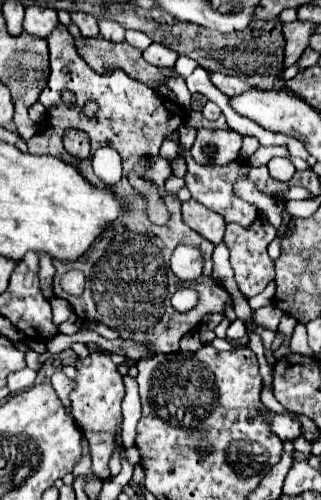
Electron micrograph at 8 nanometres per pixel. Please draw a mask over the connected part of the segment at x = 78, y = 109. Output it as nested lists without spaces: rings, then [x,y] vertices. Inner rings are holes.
[[[58,24],[58,28],[54,28],[54,34],[50,34],[50,38],[46,38],[46,40],[50,46],[50,76],[48,76],[46,88],[38,96],[40,104],[46,108],[46,120],[42,122],[40,130],[26,142],[28,152],[58,156],[66,162],[74,162],[80,168],[80,172],[86,178],[90,178],[92,184],[98,184],[96,174],[92,170],[92,160],[90,158],[78,160],[78,158],[70,156],[62,146],[64,130],[68,126],[74,126],[90,136],[92,152],[96,152],[100,146],[116,148],[118,154],[122,156],[122,162],[124,162],[124,174],[130,170],[136,170],[144,178],[150,178],[162,190],[166,180],[172,176],[172,166],[170,166],[170,160],[164,160],[158,156],[158,150],[160,150],[160,144],[164,142],[166,134],[170,134],[172,130],[178,130],[184,124],[186,110],[180,108],[178,104],[174,104],[172,100],[168,100],[166,96],[150,90],[146,84],[140,84],[140,82],[128,78],[122,70],[114,70],[108,76],[96,74],[86,62],[82,62],[82,58],[78,58],[74,40],[68,34],[66,26]],[[62,88],[70,88],[76,92],[76,98],[78,98],[76,106],[68,108],[60,100]],[[86,102],[98,104],[98,110],[92,118],[86,118],[86,114],[84,114]],[[142,158],[152,160],[152,166],[144,168],[140,164]]]

